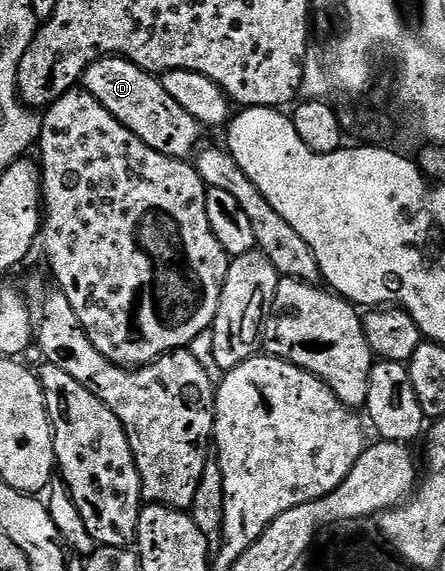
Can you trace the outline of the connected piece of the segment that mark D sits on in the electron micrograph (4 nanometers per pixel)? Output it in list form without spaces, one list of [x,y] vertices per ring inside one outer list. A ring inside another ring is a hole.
[[[115,56],[95,60],[84,72],[82,87],[98,103],[106,106],[106,110],[110,110],[110,114],[114,114],[114,118],[126,126],[126,130],[142,138],[142,142],[158,150],[158,154],[166,154],[175,160],[188,160],[201,147],[201,124],[186,114],[186,110],[182,110],[182,106],[178,106],[170,94],[166,94],[153,73],[144,71],[136,64]]]

